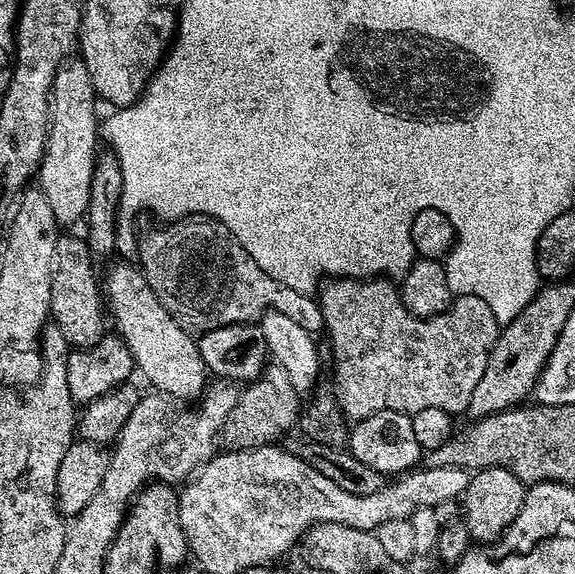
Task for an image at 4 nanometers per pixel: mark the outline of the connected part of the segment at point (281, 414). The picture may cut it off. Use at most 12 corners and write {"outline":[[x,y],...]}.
{"outline":[[267,363],[239,391],[220,433],[239,452],[295,431],[300,393]]}

